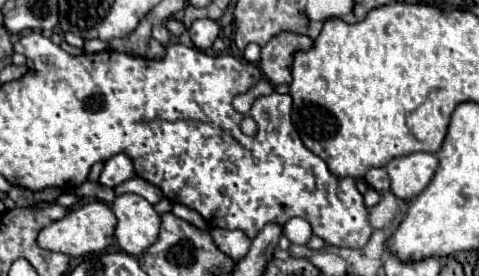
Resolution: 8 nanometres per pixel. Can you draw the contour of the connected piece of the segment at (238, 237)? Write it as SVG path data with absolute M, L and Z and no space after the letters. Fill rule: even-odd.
M216 228L216 230L212 230L212 236L214 236L216 246L224 254L232 256L234 260L244 258L248 248L250 248L250 244L252 244L252 240L242 230L222 230L222 228Z

